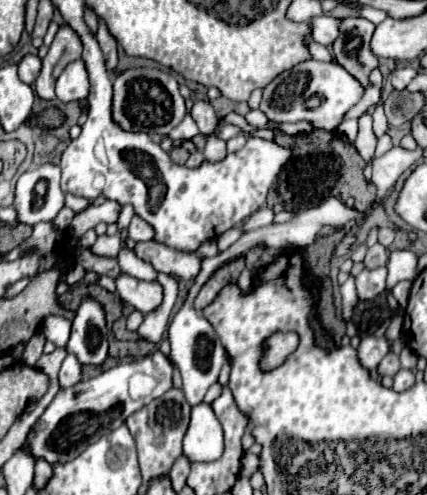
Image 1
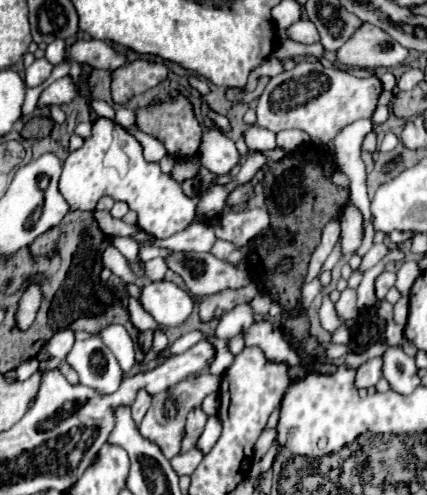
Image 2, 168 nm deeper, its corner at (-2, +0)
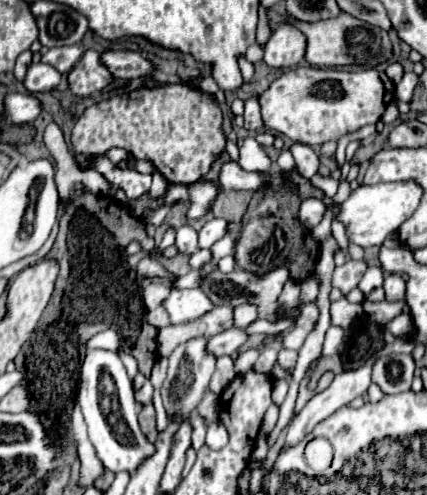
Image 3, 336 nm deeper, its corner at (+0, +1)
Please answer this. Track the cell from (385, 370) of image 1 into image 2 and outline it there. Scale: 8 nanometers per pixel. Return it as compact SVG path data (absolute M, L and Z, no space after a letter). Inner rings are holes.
M380 356L368 360L366 364L362 364L362 366L356 370L354 386L356 386L358 390L360 390L360 388L372 388L372 386L382 378L380 368L382 368L382 364L380 364Z

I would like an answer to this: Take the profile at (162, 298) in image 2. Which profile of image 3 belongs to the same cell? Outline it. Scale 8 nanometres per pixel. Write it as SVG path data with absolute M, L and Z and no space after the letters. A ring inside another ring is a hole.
M174 289L164 301L170 323L186 323L202 317L214 305L200 289Z

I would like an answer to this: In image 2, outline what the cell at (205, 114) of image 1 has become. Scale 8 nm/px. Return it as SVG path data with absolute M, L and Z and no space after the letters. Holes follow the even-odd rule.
M210 128L204 132L204 140L200 146L200 164L210 172L222 176L228 174L240 160L240 152L234 142L224 136L218 128Z

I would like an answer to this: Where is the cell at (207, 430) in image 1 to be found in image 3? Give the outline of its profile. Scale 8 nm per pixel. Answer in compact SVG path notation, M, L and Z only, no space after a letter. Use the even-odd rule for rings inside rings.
M212 423L206 433L206 445L212 449L220 449L226 445L226 441L228 441L228 433L222 427L222 423Z

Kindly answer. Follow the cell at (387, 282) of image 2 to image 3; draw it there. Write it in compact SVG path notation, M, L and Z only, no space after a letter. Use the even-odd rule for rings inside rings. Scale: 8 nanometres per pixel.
M390 273L384 279L384 291L386 291L386 299L388 301L396 301L396 299L404 299L404 291L406 291L406 281L402 275Z

